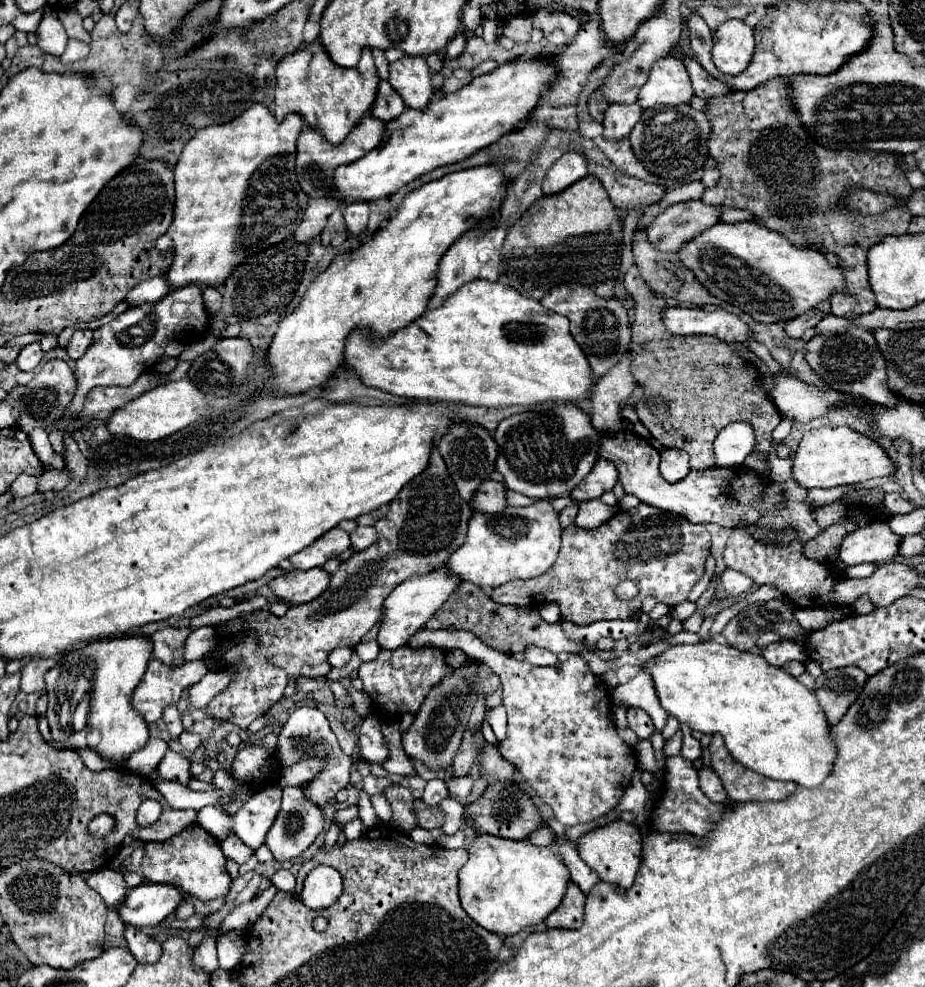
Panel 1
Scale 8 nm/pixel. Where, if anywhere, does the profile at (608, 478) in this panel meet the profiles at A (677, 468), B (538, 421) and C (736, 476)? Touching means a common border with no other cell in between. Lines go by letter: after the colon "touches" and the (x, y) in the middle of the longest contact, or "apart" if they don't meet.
A: apart
B: touches (585, 476)
C: touches (614, 464)

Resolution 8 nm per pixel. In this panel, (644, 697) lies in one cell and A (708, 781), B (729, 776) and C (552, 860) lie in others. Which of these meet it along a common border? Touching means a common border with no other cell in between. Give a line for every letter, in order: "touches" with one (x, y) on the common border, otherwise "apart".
A: apart
B: apart
C: apart

